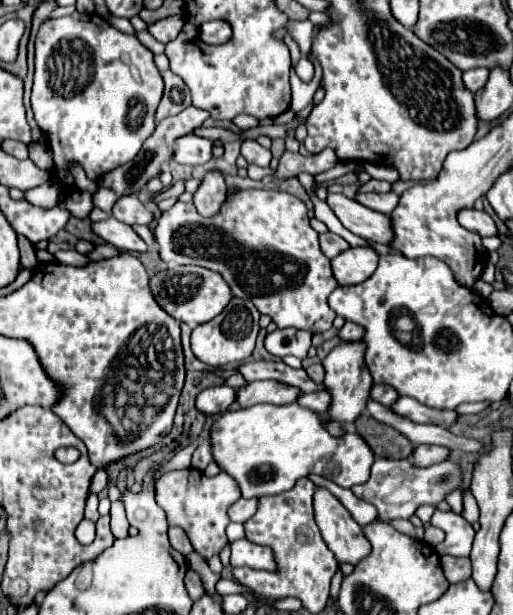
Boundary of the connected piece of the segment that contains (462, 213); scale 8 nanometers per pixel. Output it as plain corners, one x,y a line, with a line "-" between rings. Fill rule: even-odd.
465,208
465,210
459,210
457,214
457,220
463,228
471,230
471,232
477,232
481,236
495,236
497,234
497,228
495,228
495,222
491,220
491,216
483,210
475,210
475,208

